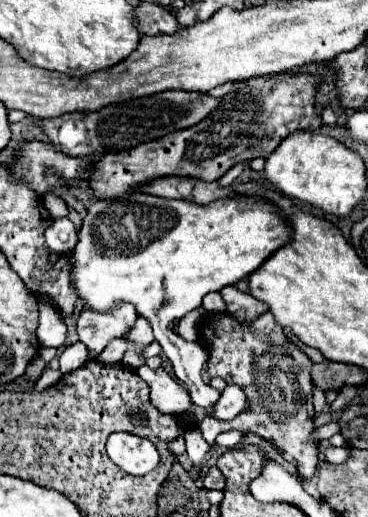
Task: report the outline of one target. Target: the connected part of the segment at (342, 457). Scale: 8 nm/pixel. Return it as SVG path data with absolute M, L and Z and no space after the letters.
M328 446L328 448L324 450L324 460L326 460L326 462L342 464L342 462L346 462L346 458L348 458L348 448L346 448L346 446L344 446L344 448L332 448L332 446Z

